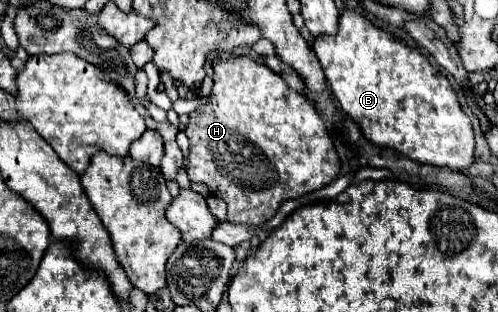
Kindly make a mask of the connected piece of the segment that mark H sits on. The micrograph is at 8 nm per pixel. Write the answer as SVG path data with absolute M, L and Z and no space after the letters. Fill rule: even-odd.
M246 55L228 59L216 57L212 69L212 93L208 95L206 105L190 113L190 121L184 129L190 139L188 177L194 183L204 183L212 195L226 201L230 223L262 225L270 221L288 199L316 191L338 175L340 159L336 147L324 119L310 99L294 93L294 89L290 89L270 67Z

